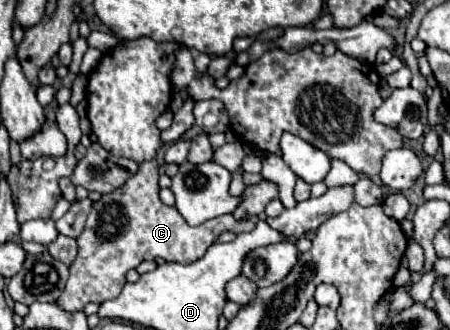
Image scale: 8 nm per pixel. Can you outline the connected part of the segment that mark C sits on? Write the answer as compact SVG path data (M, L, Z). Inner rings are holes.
M155 160L143 162L139 170L121 188L103 194L101 200L93 204L87 218L87 226L77 238L79 254L69 268L71 274L67 286L61 298L57 300L67 312L83 310L87 302L101 304L105 300L115 298L125 284L125 272L137 268L143 260L197 260L205 254L205 248L209 248L209 244L213 244L213 240L223 232L249 232L255 226L253 222L237 222L231 214L217 216L199 226L185 224L185 220L181 220L181 214L175 208L165 206L159 200L157 170L159 166Z

